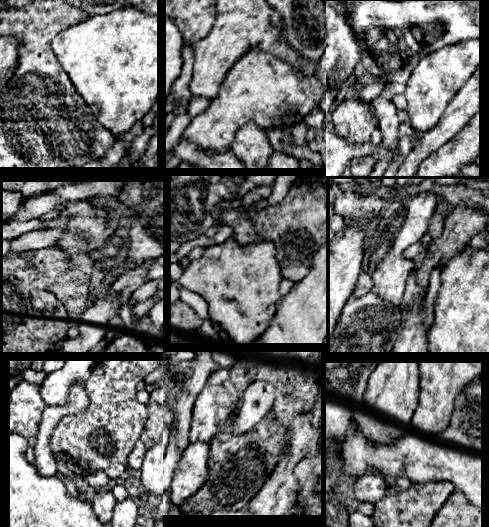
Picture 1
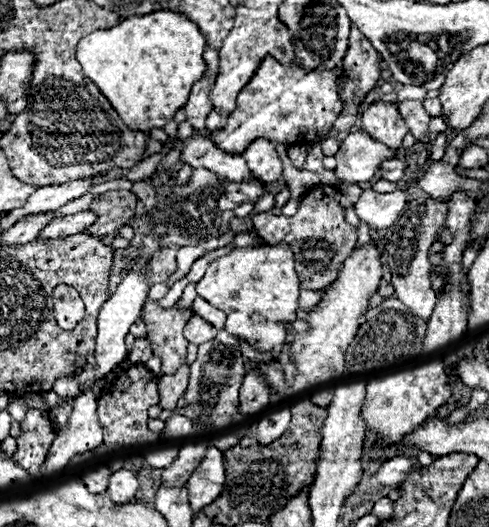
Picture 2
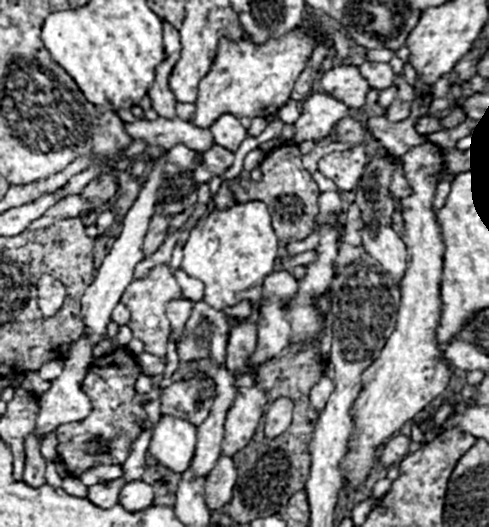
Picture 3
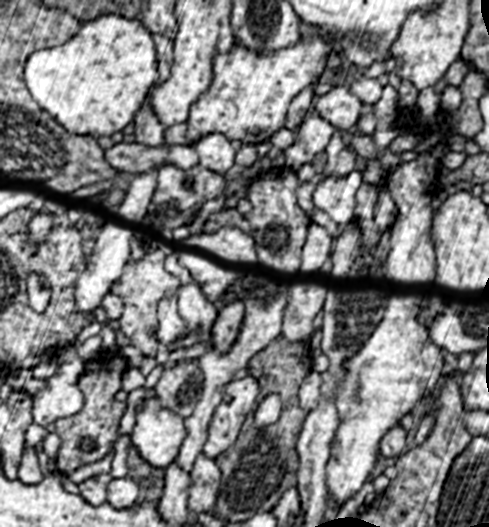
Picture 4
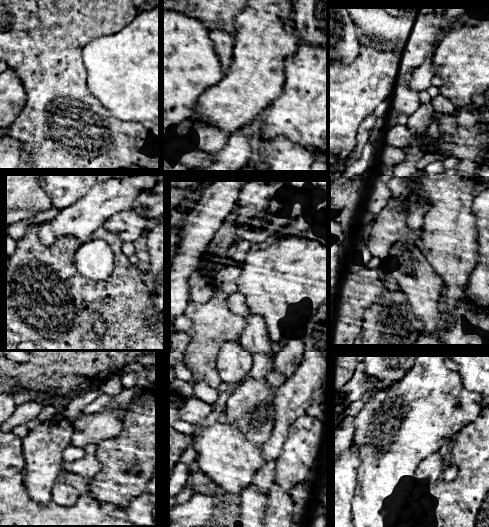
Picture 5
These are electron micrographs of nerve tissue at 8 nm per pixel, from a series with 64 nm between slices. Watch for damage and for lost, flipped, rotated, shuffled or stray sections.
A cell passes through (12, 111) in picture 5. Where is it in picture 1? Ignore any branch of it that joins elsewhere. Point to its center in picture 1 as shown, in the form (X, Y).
(0, 63)

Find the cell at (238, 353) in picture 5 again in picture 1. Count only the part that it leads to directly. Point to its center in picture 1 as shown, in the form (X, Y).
(181, 316)

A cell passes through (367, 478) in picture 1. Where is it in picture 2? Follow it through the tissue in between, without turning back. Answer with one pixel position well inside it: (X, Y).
(392, 473)

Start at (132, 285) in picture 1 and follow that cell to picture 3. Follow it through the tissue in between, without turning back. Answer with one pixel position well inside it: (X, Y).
(158, 226)

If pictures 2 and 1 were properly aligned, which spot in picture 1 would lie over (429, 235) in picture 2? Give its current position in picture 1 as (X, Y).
(405, 235)

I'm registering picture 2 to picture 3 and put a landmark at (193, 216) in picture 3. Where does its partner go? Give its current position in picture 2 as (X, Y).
(213, 244)

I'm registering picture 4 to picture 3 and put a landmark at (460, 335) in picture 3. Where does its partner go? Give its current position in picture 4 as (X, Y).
(452, 319)

